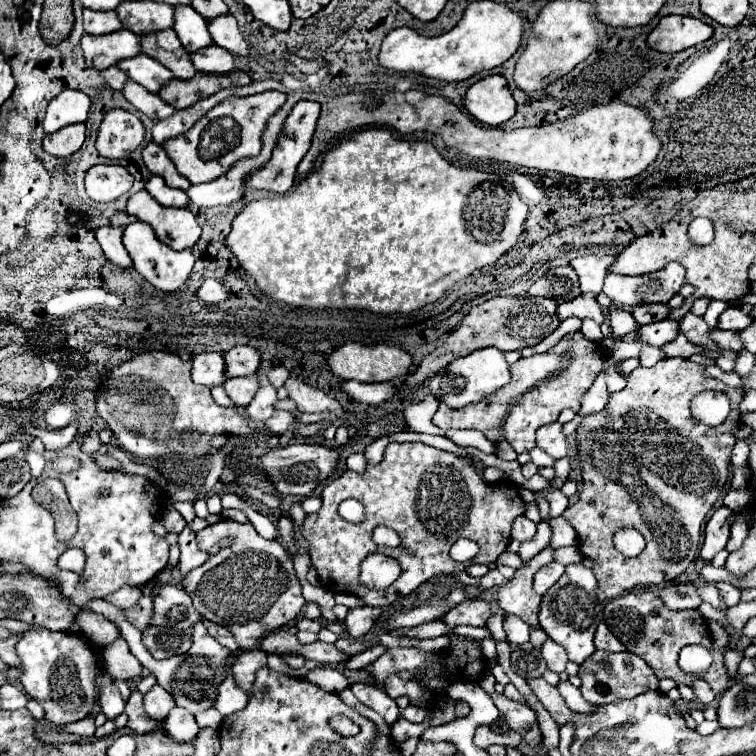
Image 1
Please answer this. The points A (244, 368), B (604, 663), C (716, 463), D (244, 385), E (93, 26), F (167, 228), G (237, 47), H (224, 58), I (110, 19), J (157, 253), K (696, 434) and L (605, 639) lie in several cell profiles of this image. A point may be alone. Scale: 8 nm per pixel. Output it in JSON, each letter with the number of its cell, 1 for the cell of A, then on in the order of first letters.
{"A":1,"B":2,"C":3,"D":4,"E":5,"F":6,"G":7,"H":8,"I":5,"J":9,"K":3,"L":10}

